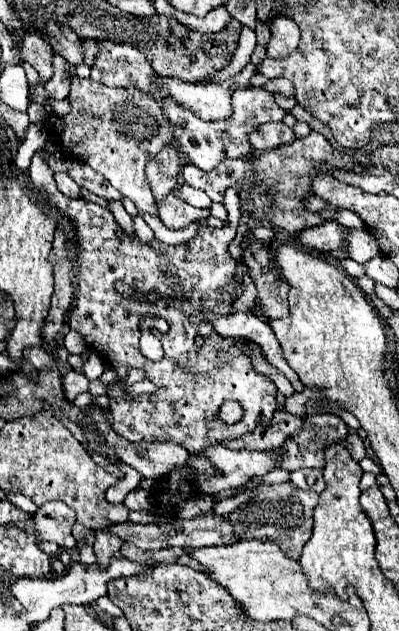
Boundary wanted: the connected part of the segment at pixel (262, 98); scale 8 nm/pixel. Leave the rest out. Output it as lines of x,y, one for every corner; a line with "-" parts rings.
242,88
234,92
238,98
232,98
232,116
224,118
224,120
214,120
214,122
206,122
200,120
198,116
194,116
192,112
184,110
178,102
174,102
172,98
162,98
164,104
164,114
166,118
174,124
174,146
182,152
182,156
186,156
188,162
192,162
194,166
202,168
202,170
212,170
216,168
224,158
250,158
252,154
252,146
248,144
248,134
266,122
280,122
286,112
274,102
272,94
266,92
264,88

